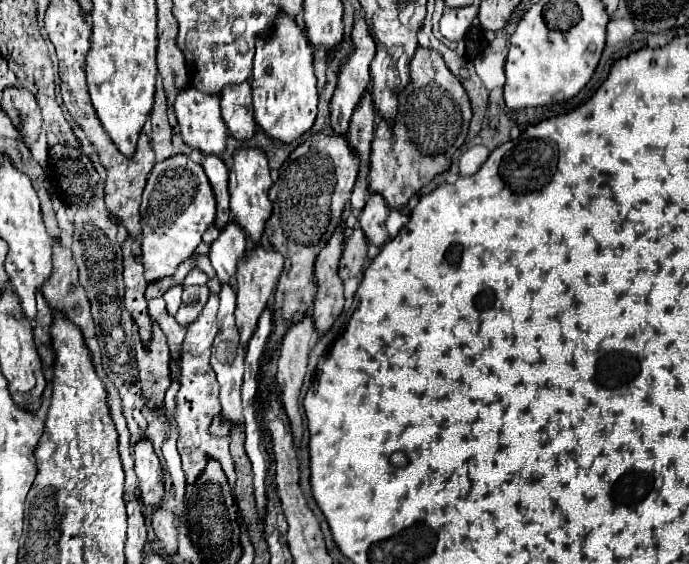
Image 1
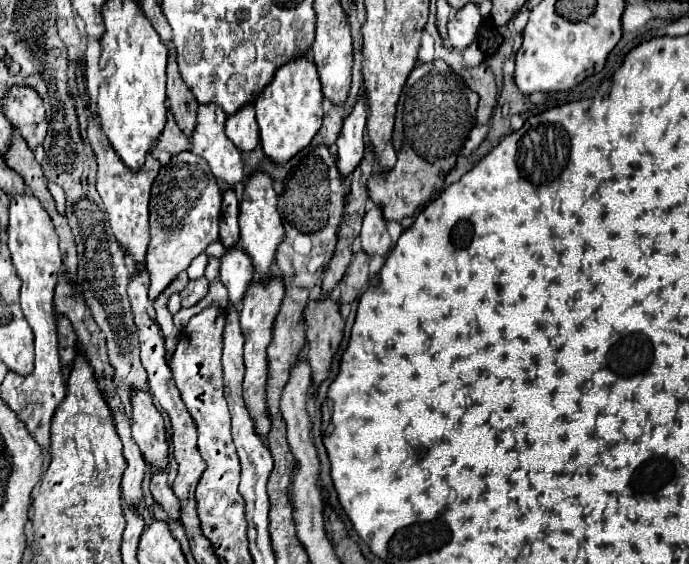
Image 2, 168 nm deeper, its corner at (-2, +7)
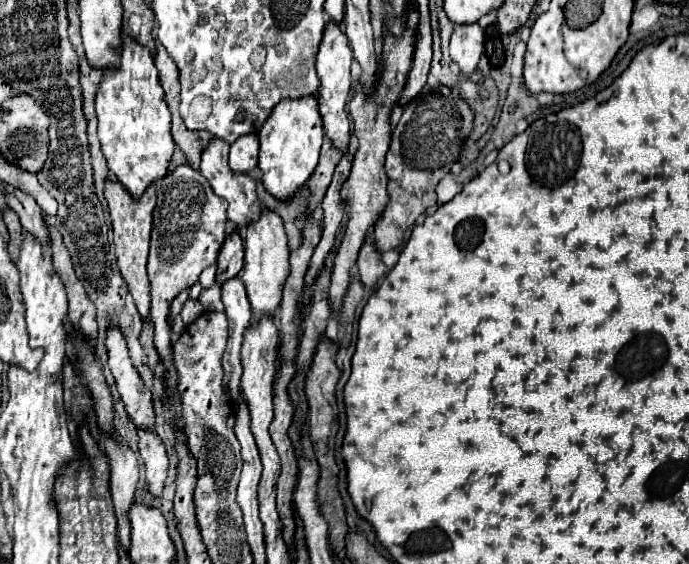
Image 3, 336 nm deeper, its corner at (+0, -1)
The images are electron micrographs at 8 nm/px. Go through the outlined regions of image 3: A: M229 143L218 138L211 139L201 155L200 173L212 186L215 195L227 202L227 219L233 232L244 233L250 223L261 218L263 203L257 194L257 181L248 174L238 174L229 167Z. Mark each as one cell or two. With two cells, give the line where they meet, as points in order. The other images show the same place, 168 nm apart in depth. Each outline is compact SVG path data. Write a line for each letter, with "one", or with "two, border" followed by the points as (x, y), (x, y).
A: one

